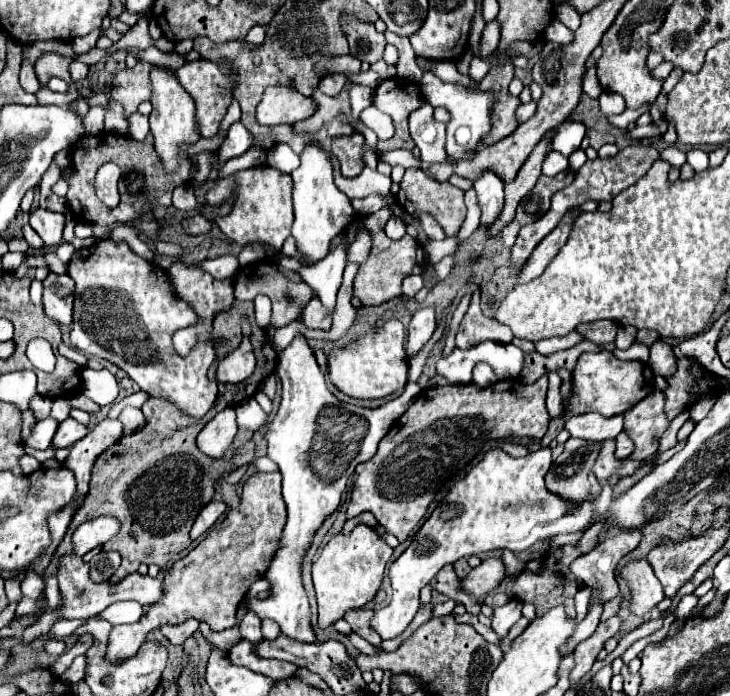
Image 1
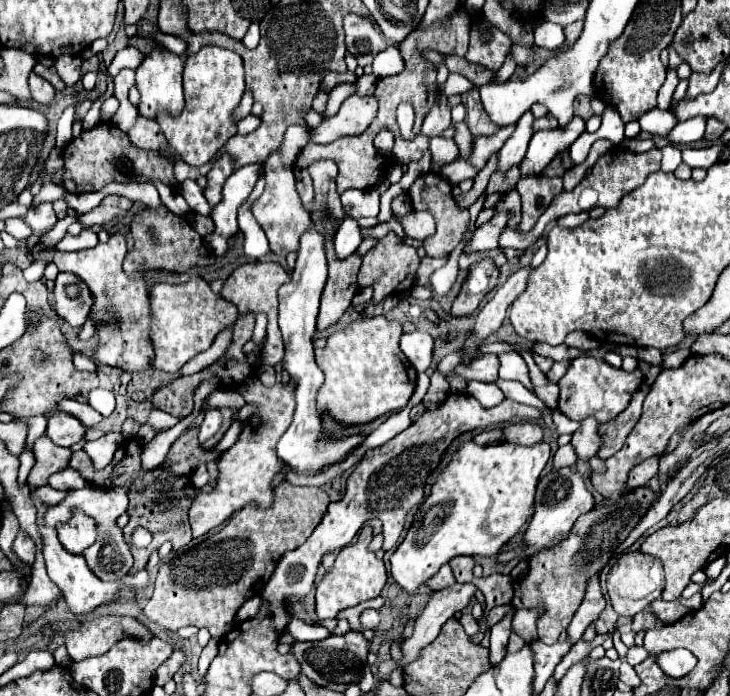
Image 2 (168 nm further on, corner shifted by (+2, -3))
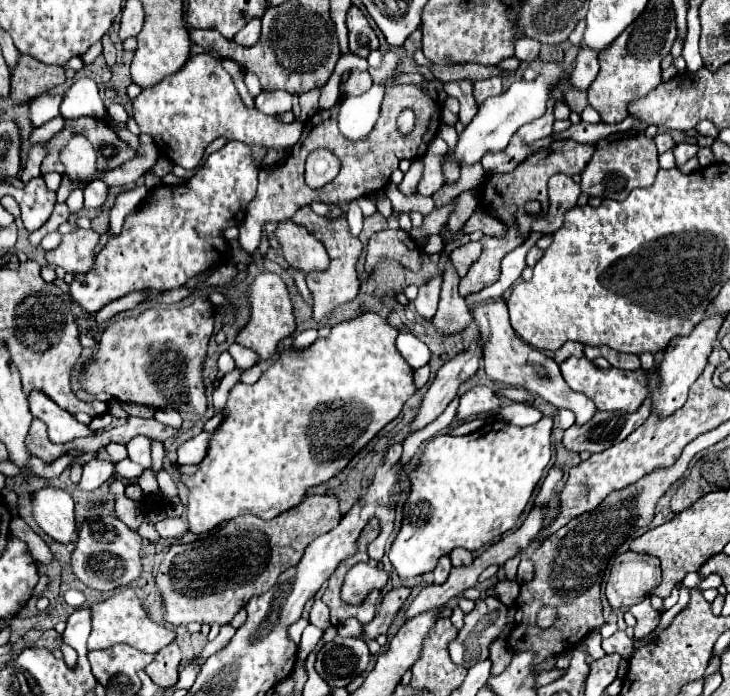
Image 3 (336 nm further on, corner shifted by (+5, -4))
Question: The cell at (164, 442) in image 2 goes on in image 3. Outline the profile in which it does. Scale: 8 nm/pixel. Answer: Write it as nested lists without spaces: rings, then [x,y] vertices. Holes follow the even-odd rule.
[[[97,515],[89,517],[79,529],[79,539],[75,551],[71,555],[71,567],[79,581],[97,591],[111,591],[135,581],[141,567],[141,535],[131,531],[125,523],[115,519],[113,515]]]

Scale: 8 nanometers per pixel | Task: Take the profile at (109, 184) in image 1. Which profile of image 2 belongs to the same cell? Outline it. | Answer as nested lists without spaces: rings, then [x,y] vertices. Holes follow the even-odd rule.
[[[110,194],[110,196],[106,196],[96,208],[92,208],[90,212],[78,216],[78,220],[80,220],[82,226],[104,226],[104,224],[108,224],[110,220],[124,216],[124,214],[130,210],[130,206],[132,206],[132,204],[126,202],[122,196]]]

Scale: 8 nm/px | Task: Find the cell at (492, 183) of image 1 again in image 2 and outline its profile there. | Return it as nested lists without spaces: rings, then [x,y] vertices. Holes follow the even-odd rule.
[[[530,110],[518,120],[518,126],[516,126],[514,134],[506,140],[506,144],[498,152],[498,166],[496,166],[498,174],[506,174],[512,166],[522,162],[522,158],[526,154],[526,148],[528,148],[528,142],[534,134],[532,132],[532,120],[534,120],[534,116],[532,116]]]

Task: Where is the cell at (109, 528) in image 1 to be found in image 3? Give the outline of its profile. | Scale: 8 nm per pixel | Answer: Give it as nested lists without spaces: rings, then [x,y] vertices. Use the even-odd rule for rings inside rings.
[[[43,487],[33,491],[33,519],[35,523],[59,543],[75,543],[77,527],[73,515],[73,499],[69,493]]]

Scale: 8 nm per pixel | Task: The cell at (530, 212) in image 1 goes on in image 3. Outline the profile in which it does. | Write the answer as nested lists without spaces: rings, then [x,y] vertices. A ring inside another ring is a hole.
[[[553,175],[549,179],[549,213],[533,223],[533,231],[541,231],[543,235],[555,233],[563,223],[565,211],[577,205],[581,195],[581,187],[567,175]]]

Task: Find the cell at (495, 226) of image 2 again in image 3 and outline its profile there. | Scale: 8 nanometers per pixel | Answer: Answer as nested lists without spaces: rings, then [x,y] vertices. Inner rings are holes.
[[[469,241],[469,243],[451,251],[451,265],[455,267],[459,277],[465,277],[467,271],[471,269],[471,265],[479,259],[479,255],[481,255],[479,241]]]

